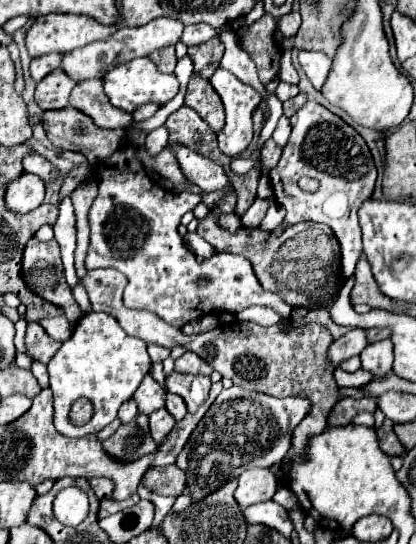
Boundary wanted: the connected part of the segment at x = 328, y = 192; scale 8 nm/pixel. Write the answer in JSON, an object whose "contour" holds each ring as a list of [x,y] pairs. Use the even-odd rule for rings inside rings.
{"contour":[[[307,101],[291,117],[291,127],[293,131],[287,145],[283,147],[283,155],[269,173],[275,199],[287,211],[283,223],[279,225],[279,233],[285,227],[297,225],[301,221],[317,221],[329,225],[341,247],[341,277],[349,281],[355,271],[357,257],[363,251],[357,209],[367,197],[371,197],[377,179],[373,157],[363,137],[353,127],[349,127],[341,117],[337,117],[319,103]],[[301,177],[317,179],[319,189],[315,193],[303,191],[299,187]]]}

